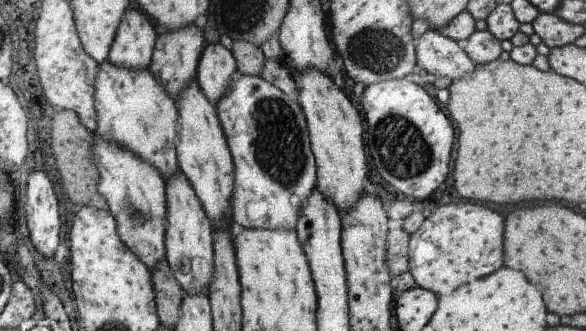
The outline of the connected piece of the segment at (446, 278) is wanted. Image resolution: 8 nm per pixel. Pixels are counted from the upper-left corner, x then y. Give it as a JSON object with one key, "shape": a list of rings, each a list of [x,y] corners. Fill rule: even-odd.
{"shape":[[[460,201],[455,204],[447,204],[447,206],[439,206],[421,224],[421,228],[413,232],[409,238],[409,272],[416,286],[431,290],[431,292],[439,292],[439,296],[447,296],[455,292],[459,286],[471,284],[499,270],[503,266],[503,228],[505,228],[503,216],[483,204]]]}

